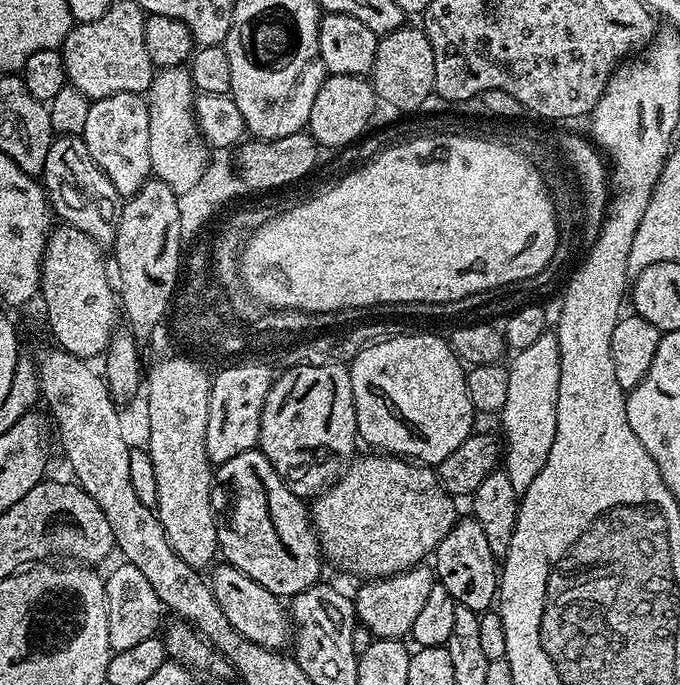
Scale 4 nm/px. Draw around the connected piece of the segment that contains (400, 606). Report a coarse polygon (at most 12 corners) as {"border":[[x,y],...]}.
{"border":[[421,562],[361,583],[356,619],[375,639],[407,637],[437,582]]}

